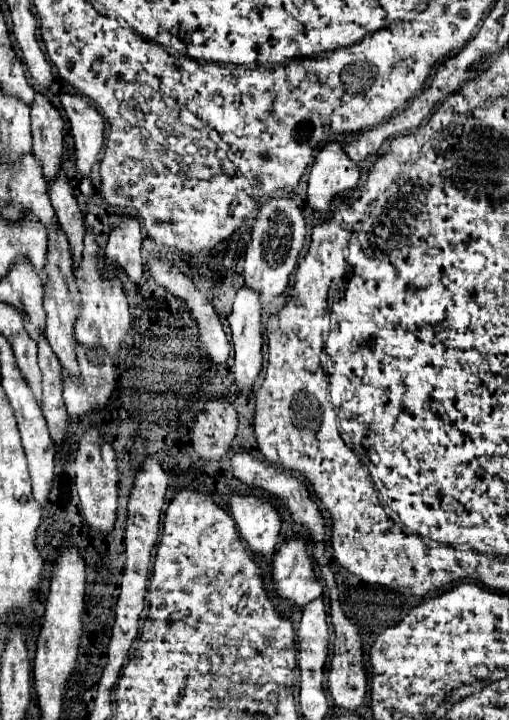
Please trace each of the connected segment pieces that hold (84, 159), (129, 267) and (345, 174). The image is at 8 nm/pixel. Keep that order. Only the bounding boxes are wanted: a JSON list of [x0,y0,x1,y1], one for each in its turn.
[[60,93,104,175],[106,213,144,281],[308,141,360,213]]

